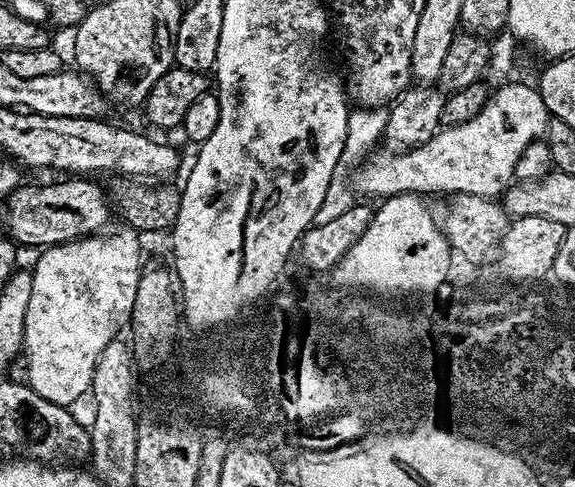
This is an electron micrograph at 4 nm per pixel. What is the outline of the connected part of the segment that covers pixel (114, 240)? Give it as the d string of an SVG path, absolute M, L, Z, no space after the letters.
M122 226L116 234L97 234L93 237L80 237L77 240L71 240L69 243L61 243L55 245L48 245L38 256L35 262L35 268L32 269L31 281L33 282L32 293L29 298L28 309L25 314L25 330L23 331L23 352L27 354L27 377L26 381L28 387L32 388L39 397L45 398L47 401L53 402L55 405L63 407L72 407L74 403L84 394L84 396L91 389L92 374L95 371L95 364L99 360L101 351L109 344L116 336L123 325L123 327L130 321L131 310L133 302L136 301L137 285L140 281L140 274L142 272L141 260L143 260L143 253L138 242L138 232L129 227Z

